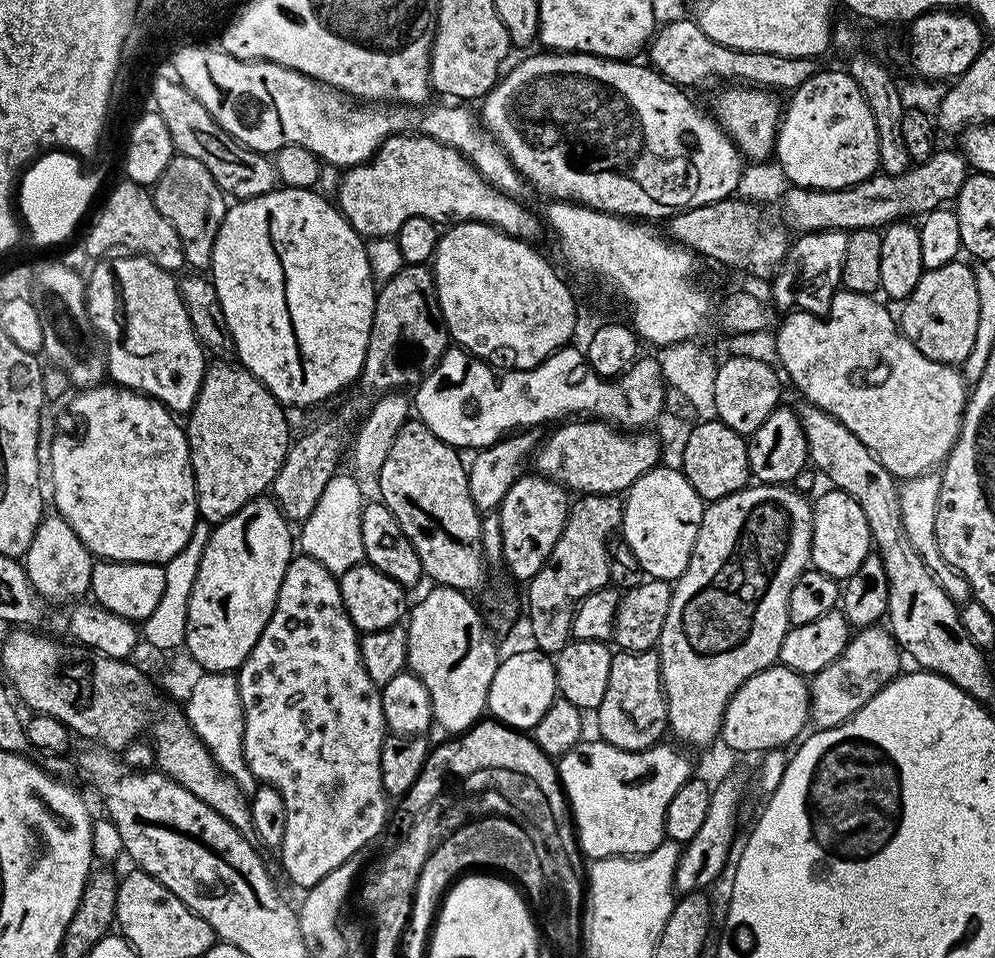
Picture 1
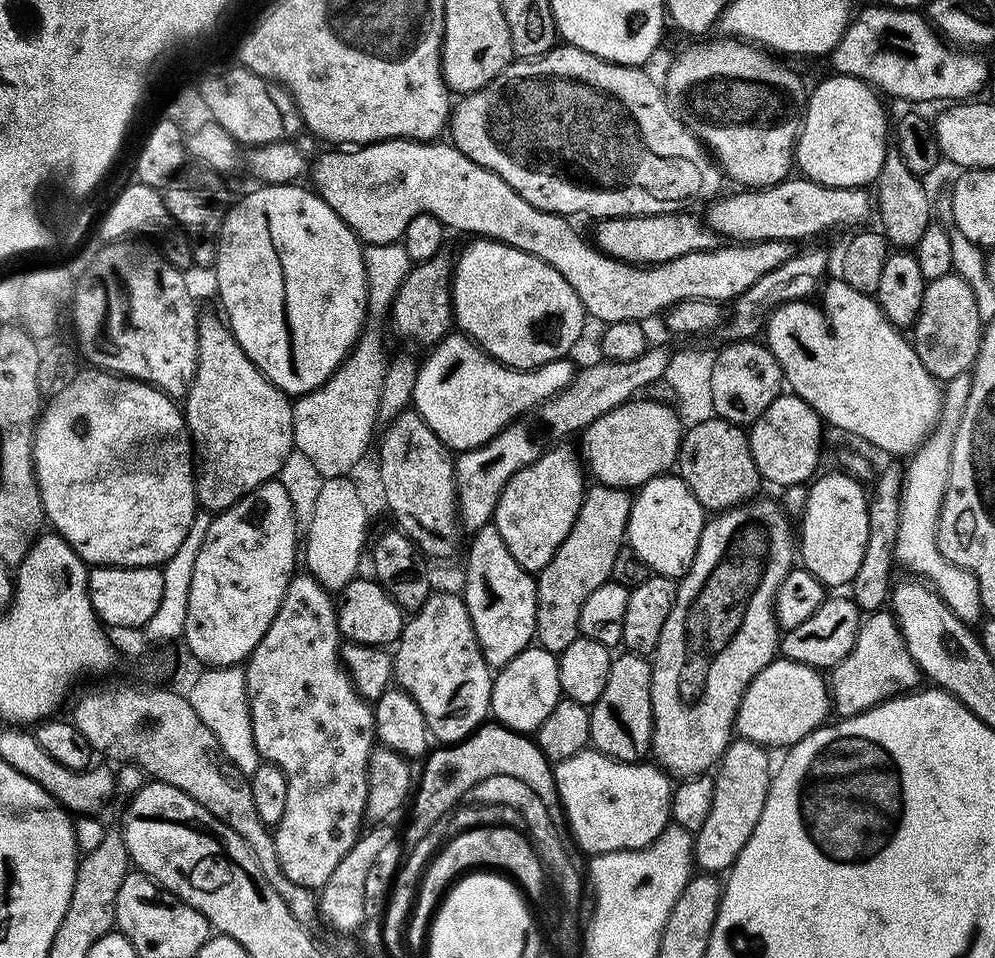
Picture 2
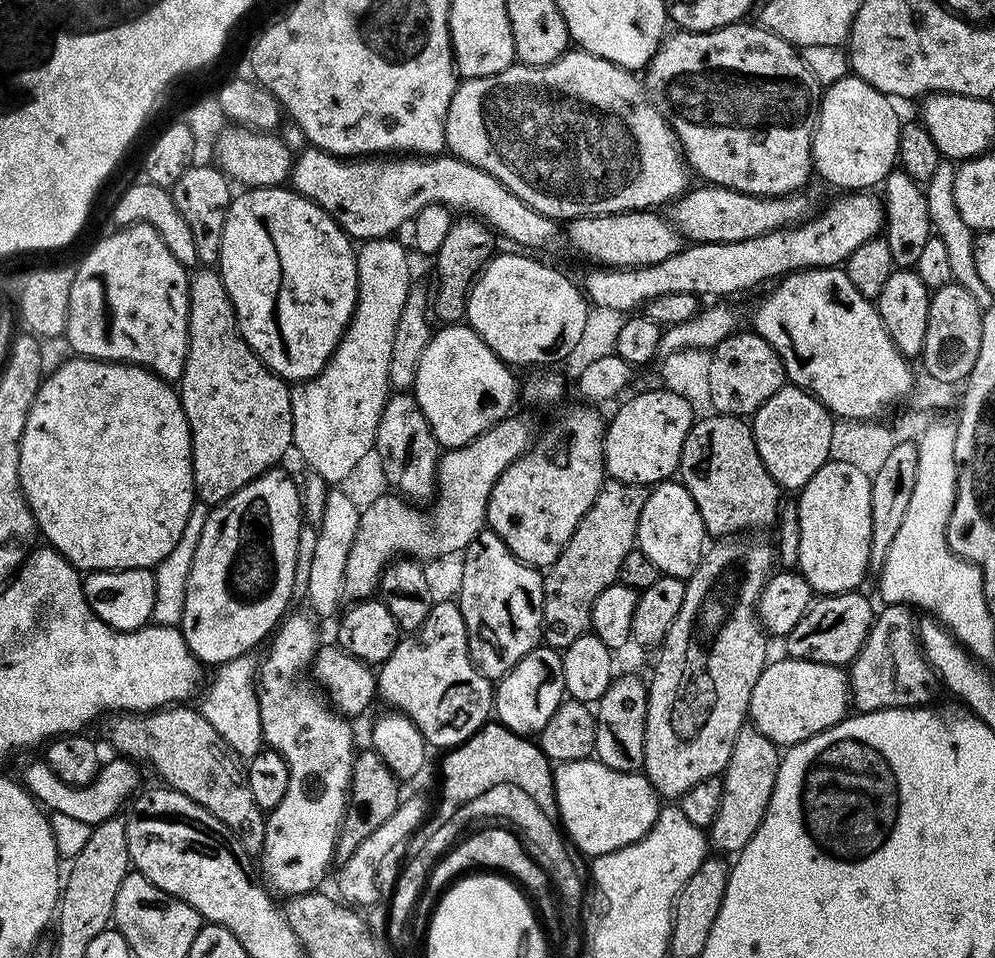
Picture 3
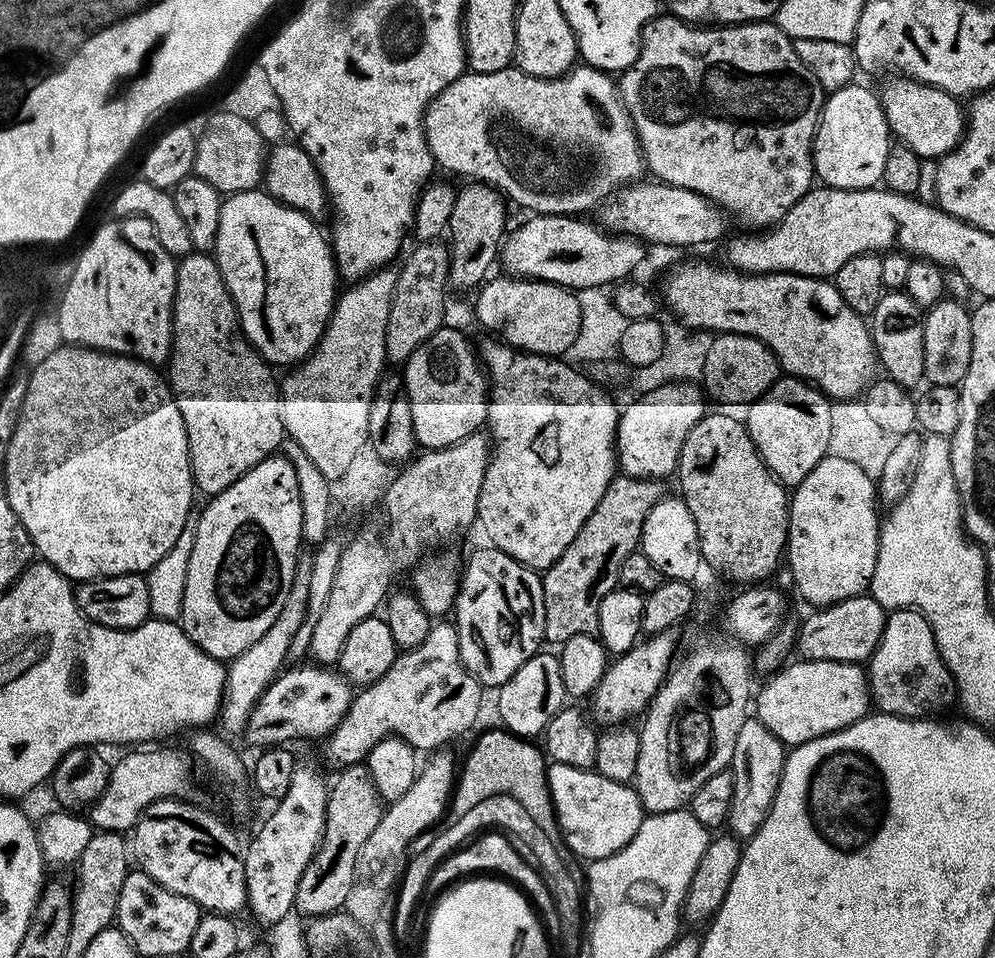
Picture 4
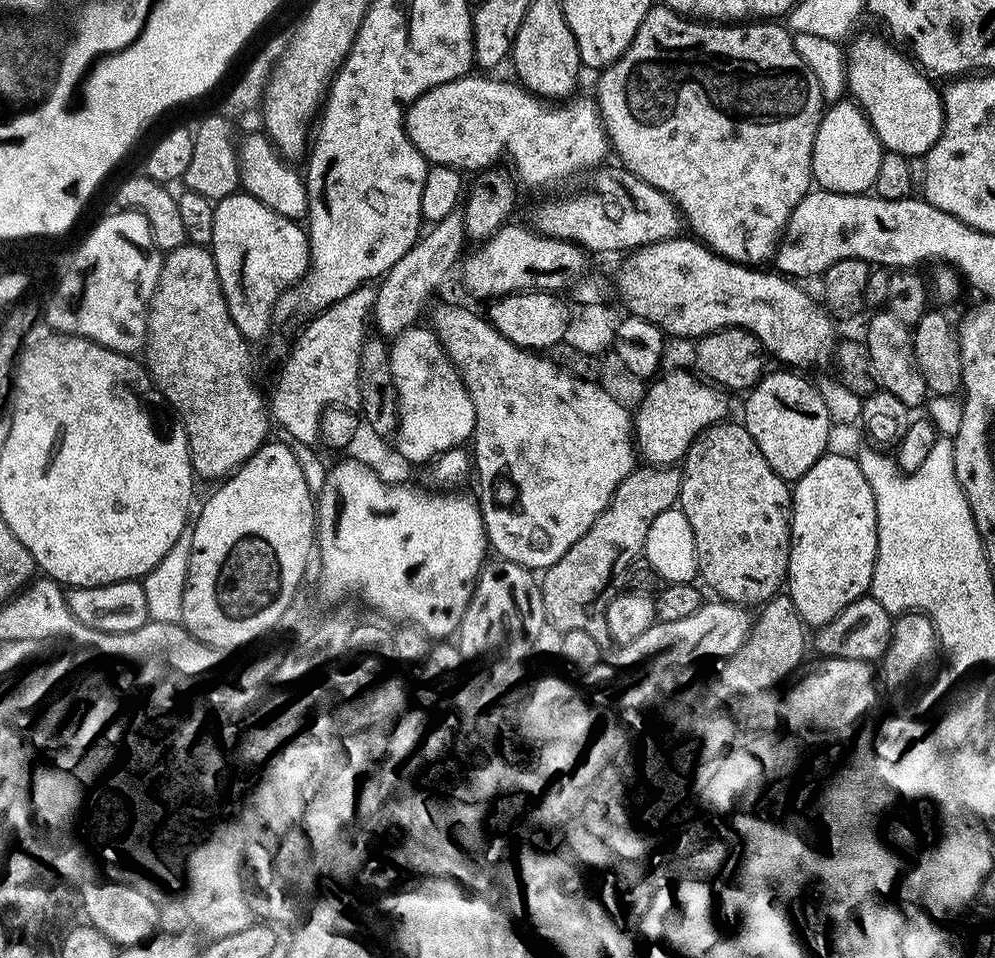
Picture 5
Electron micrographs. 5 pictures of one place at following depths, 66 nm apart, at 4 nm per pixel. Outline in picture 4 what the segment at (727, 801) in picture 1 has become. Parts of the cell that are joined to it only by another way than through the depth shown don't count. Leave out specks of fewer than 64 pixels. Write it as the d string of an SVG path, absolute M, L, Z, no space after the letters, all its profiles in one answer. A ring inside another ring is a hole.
M750 718L738 730L734 754L730 765L730 799L728 815L731 817L731 835L737 838L751 838L760 828L760 821L768 815L772 799L776 796L776 787L780 784L780 775L784 769L786 745L766 730L763 723Z

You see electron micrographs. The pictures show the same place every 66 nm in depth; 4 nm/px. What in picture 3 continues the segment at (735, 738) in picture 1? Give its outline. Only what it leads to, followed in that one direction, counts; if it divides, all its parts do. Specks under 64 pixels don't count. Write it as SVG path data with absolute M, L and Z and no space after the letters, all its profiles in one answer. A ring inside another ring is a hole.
M773 659L765 667L750 694L748 714L755 728L770 738L773 744L791 746L845 719L846 672L843 667L834 664L783 659Z

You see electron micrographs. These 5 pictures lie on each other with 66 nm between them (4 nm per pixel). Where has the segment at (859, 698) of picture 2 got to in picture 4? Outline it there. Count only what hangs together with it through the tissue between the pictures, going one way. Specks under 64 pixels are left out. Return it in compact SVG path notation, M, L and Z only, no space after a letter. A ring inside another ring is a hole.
M913 608L889 611L886 616L887 623L891 625L890 631L878 642L874 654L866 662L866 675L868 678L868 691L873 705L876 704L881 713L890 716L903 716L909 720L918 720L931 717L939 708L948 704L948 691L954 688L950 670L941 658L938 646L935 644L934 630L930 622L920 611Z

